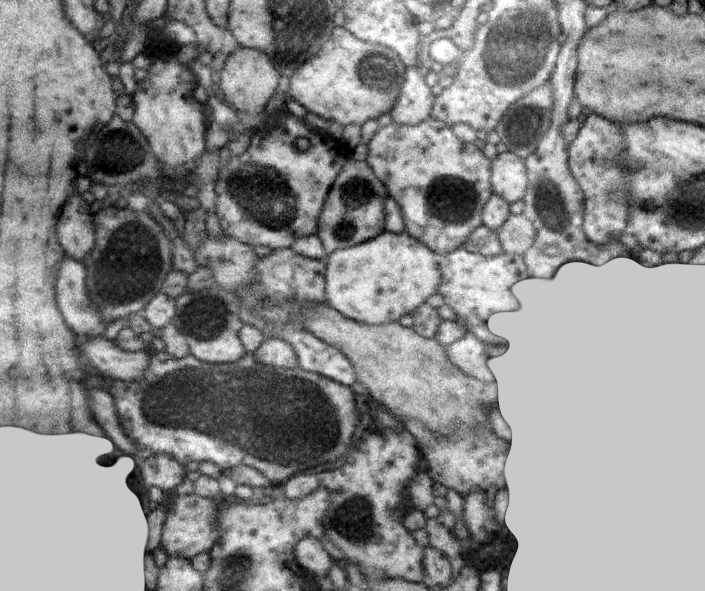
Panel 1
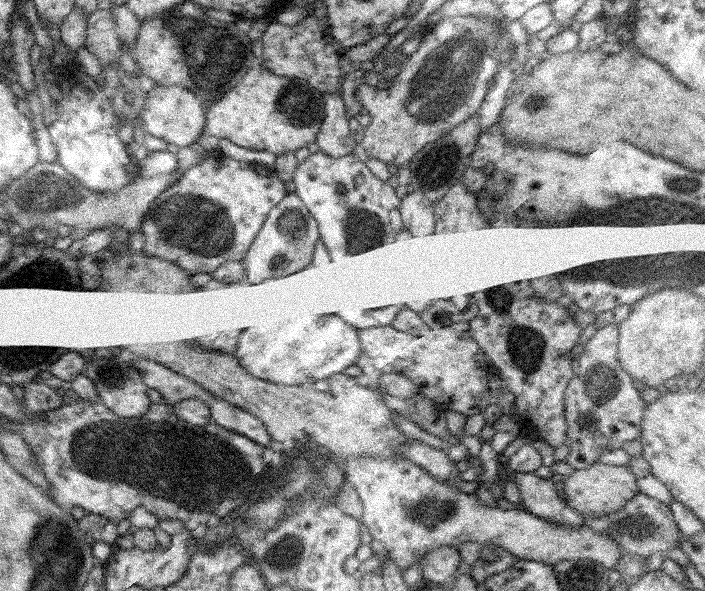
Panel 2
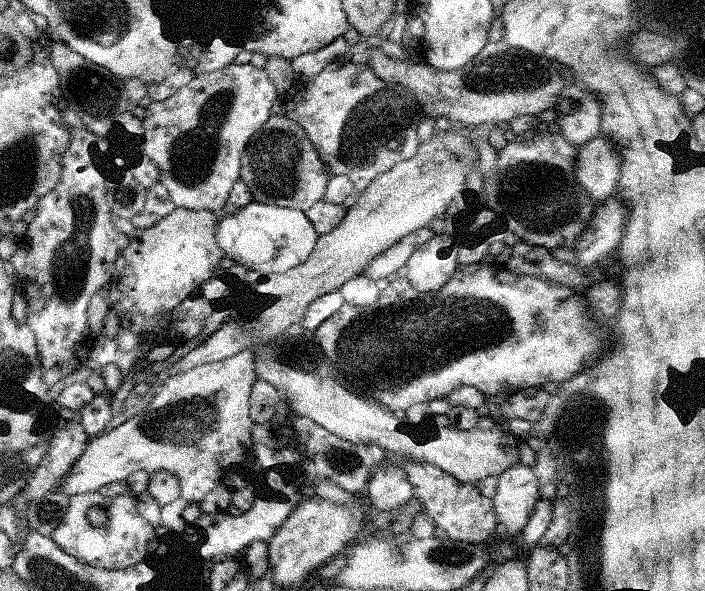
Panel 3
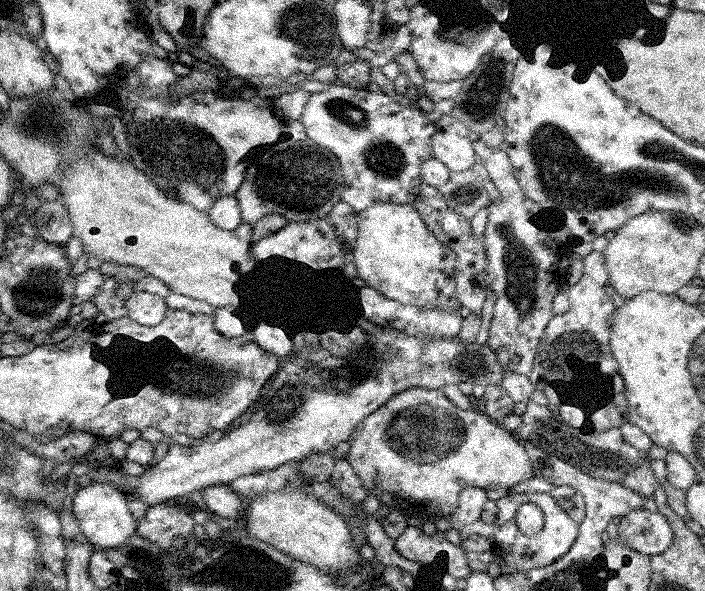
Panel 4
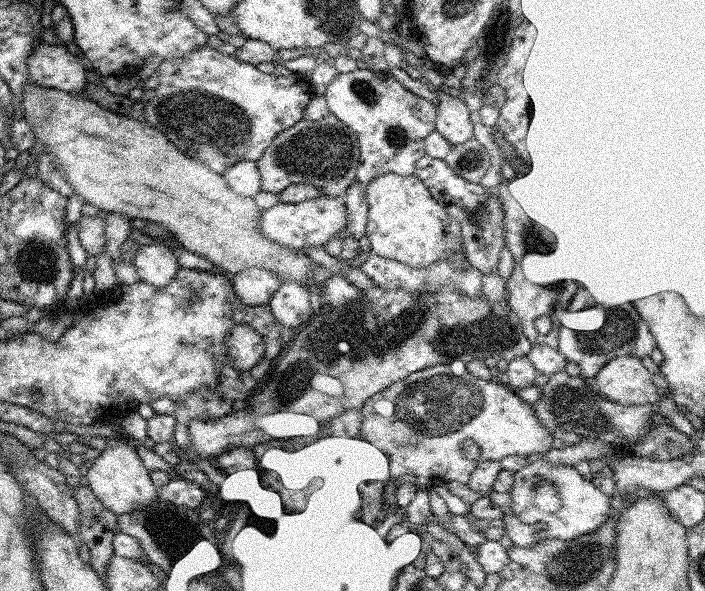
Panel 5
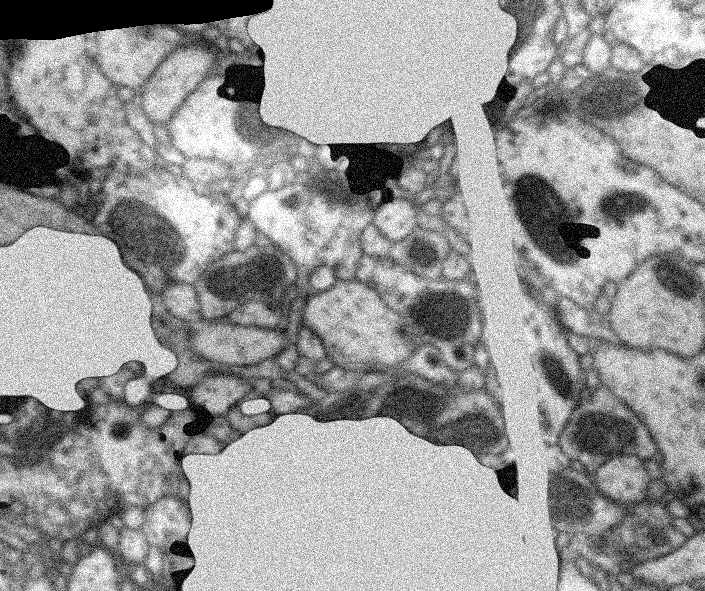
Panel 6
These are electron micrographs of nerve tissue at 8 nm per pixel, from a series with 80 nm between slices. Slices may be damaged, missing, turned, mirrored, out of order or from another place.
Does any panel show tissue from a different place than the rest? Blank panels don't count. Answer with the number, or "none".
none

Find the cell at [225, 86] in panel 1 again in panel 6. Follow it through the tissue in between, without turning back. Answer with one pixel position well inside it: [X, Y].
[181, 74]

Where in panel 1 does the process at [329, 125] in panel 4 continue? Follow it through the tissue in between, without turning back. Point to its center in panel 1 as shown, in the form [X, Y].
[442, 185]

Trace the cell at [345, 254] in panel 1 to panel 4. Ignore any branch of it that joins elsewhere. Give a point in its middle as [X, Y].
[300, 251]

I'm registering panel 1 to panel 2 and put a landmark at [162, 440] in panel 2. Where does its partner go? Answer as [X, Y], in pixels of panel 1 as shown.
[243, 385]

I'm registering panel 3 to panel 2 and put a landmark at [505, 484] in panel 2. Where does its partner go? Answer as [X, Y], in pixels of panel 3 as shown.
[100, 416]

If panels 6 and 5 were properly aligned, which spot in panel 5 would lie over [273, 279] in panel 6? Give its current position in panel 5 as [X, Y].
[335, 157]

